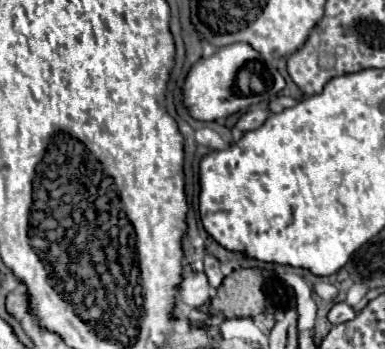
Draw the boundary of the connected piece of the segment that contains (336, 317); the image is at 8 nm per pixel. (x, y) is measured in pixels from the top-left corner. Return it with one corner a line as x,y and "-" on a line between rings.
346,302
334,304
334,308
328,312
328,320
330,320
334,326
336,326
336,324
342,324
342,322
348,322
348,320
352,320
354,316
356,316
354,308
348,306

